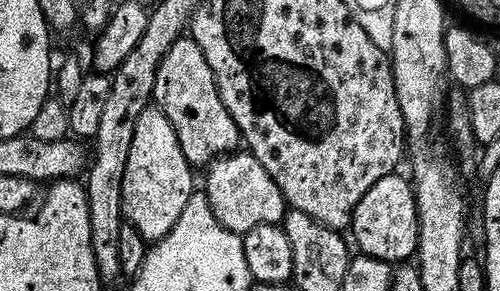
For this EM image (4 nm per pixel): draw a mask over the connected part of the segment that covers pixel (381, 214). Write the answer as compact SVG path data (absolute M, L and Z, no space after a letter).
M389 174L383 176L362 198L362 202L355 208L352 216L351 229L362 234L358 240L363 255L385 259L387 254L384 249L376 250L378 246L396 246L392 254L396 258L403 256L400 248L415 247L417 245L416 225L416 194L411 183L408 184L400 176Z

